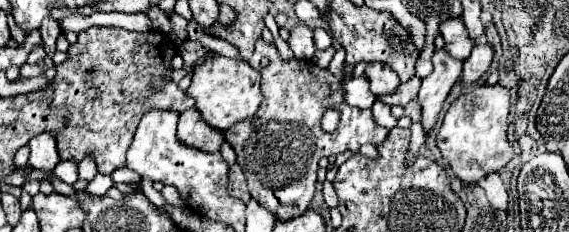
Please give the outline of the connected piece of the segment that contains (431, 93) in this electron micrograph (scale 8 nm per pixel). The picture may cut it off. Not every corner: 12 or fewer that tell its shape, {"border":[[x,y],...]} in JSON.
{"border":[[444,49],[422,79],[418,103],[424,133],[436,125],[444,99],[462,73],[462,61]]}

